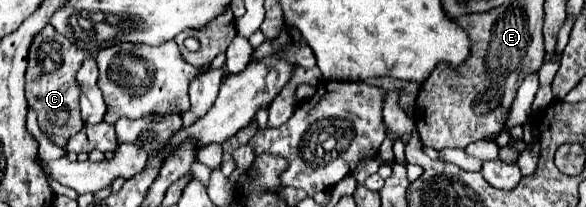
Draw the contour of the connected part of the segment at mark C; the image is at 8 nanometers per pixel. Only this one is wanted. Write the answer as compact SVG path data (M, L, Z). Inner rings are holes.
M44 26L42 32L32 38L26 68L26 102L30 108L34 108L38 126L44 134L70 138L84 126L78 108L80 88L74 76L80 70L82 62L88 60L90 56L92 56L90 50L78 48L68 38L54 32L54 28L50 26Z

